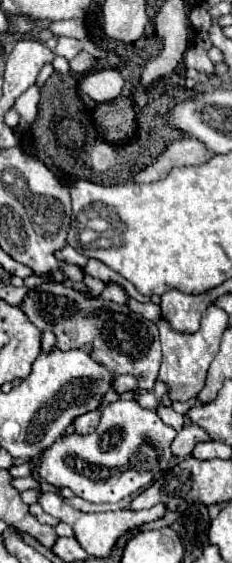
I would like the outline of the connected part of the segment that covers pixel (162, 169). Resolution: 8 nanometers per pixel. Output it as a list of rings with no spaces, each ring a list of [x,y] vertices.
[[[186,137],[180,141],[174,141],[166,147],[166,151],[158,157],[158,161],[146,169],[142,169],[134,181],[136,183],[152,183],[164,179],[174,167],[186,167],[186,165],[202,165],[212,159],[212,153],[206,149],[206,145],[198,139]]]

